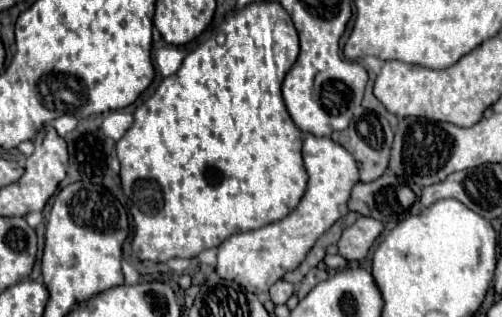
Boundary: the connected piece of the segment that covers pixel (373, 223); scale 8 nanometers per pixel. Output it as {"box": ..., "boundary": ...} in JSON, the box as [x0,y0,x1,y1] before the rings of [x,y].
{"box":[337,217,383,261],"boundary":[[[359,217],[351,227],[347,227],[337,243],[339,247],[339,255],[345,257],[347,261],[361,261],[373,241],[381,235],[383,231],[383,223],[373,219],[373,217]]]}

